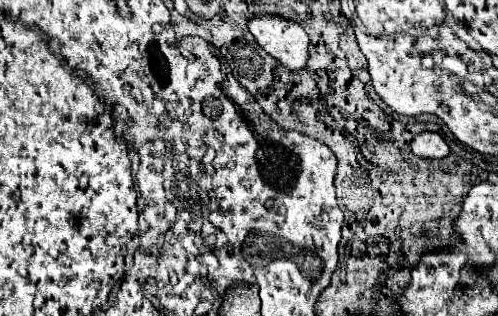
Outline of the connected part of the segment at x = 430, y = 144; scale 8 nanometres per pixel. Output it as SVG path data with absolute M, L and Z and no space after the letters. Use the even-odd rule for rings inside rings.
M419 132L411 142L411 150L423 158L445 158L449 154L447 142L437 132Z

